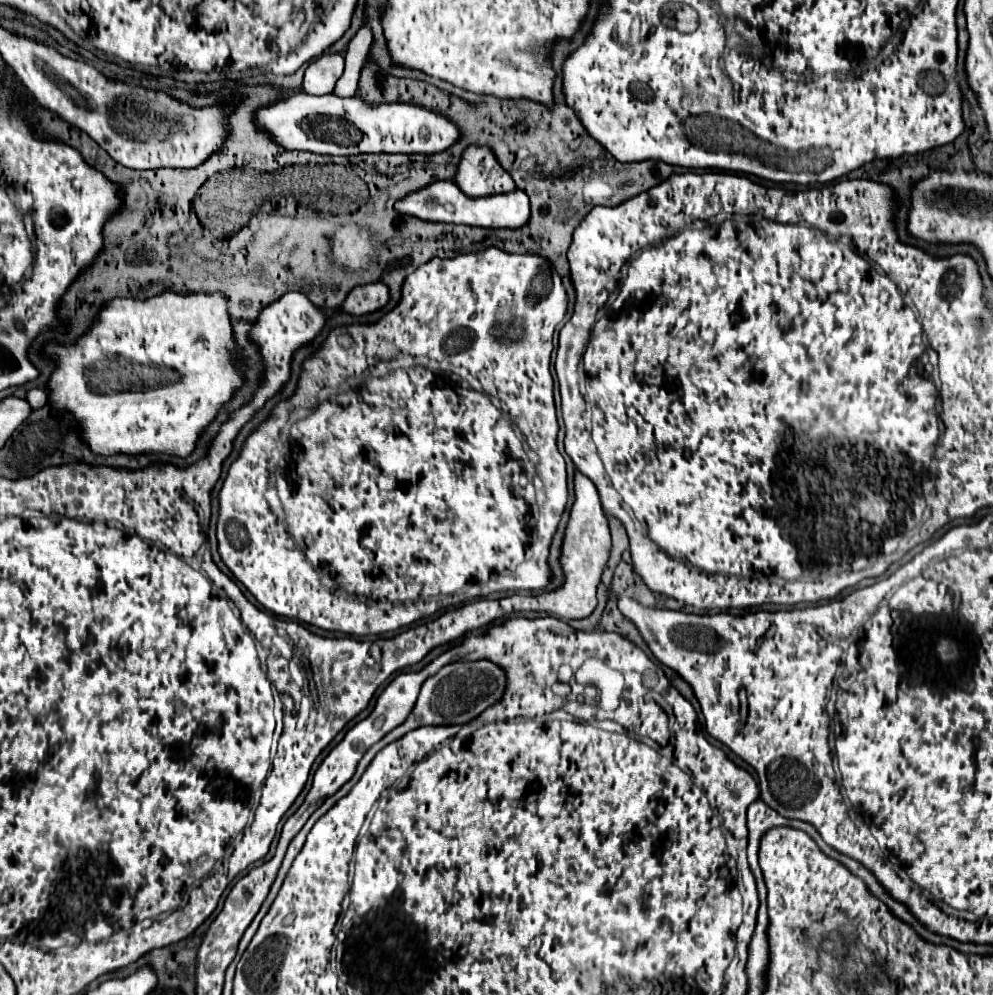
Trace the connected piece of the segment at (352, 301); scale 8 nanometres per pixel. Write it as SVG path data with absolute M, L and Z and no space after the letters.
M376 281L376 283L366 283L366 285L354 287L348 293L342 309L346 313L364 315L364 313L372 313L372 311L384 307L386 303L388 303L388 287L380 281Z

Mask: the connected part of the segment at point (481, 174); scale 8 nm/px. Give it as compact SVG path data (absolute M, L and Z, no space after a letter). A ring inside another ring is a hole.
M468 145L468 149L464 149L454 183L468 197L488 197L516 189L512 177L498 165L492 149L478 145Z

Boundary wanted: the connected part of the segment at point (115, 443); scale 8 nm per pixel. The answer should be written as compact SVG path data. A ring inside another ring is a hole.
M166 291L146 301L114 299L100 311L98 323L94 323L92 329L76 343L66 347L46 347L46 355L58 363L58 369L48 381L52 391L50 403L74 413L80 425L84 425L84 441L98 455L162 451L186 457L194 449L198 435L216 417L220 405L226 403L234 389L242 385L242 375L232 363L232 349L232 325L226 311L226 299L222 295L176 295Z

